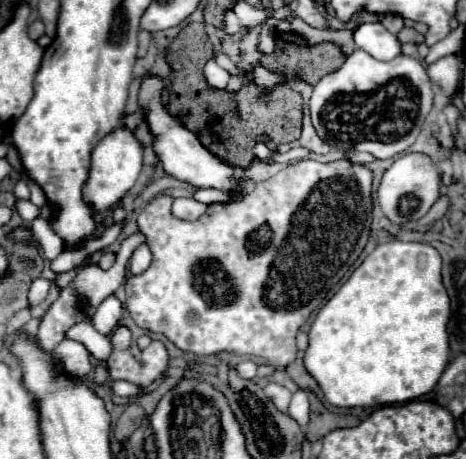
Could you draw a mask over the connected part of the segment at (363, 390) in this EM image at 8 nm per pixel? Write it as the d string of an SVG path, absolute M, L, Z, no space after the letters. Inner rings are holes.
M413 241L377 245L317 313L309 329L305 367L321 385L325 399L337 407L381 407L417 399L435 387L449 363L449 317L449 295L443 287L441 255L437 249Z

